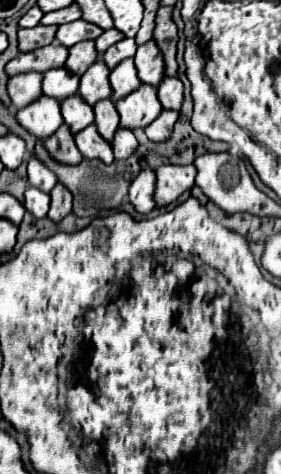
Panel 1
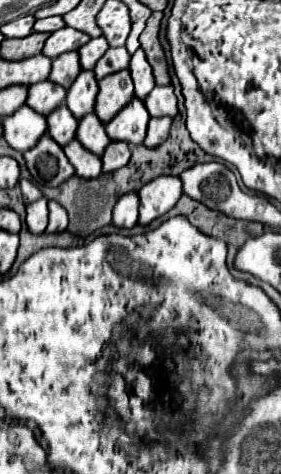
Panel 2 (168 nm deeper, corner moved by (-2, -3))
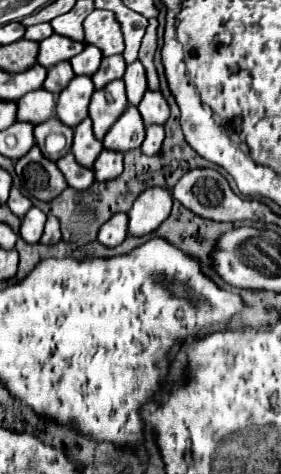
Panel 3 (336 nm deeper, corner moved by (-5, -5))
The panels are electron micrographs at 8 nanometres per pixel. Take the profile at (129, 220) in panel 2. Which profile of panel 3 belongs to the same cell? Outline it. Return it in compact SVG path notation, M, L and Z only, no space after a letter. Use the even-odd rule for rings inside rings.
M116 213L100 227L98 241L106 247L116 247L126 239L126 235L128 235L128 215Z

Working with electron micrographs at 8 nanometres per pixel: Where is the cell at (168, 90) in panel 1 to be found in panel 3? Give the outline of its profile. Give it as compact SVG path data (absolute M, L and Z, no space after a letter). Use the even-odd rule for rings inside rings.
M148 91L138 105L138 111L146 125L152 125L152 123L164 125L166 119L170 117L170 105L160 91Z

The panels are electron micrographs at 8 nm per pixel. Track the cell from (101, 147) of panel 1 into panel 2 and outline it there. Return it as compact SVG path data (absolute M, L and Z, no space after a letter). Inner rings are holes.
M71 141L65 147L65 155L69 157L69 163L75 169L75 175L81 179L95 179L101 175L101 157L89 153L87 149L83 149L83 145L79 141Z

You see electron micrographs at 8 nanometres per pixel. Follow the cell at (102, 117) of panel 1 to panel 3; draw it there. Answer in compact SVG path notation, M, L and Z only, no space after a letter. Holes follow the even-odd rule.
M84 119L74 129L74 145L72 145L74 157L78 159L80 165L92 167L102 149L104 149L102 141L98 141L96 135L94 135L94 131L92 131L92 119Z

